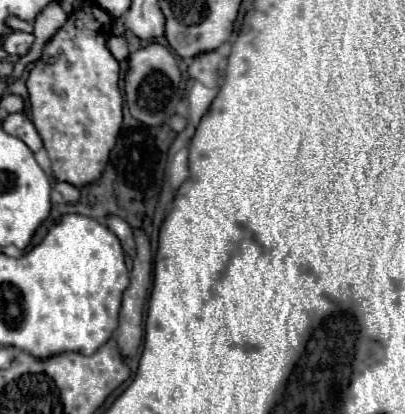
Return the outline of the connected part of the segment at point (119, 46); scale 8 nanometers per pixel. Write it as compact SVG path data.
M110 36L108 38L108 50L112 52L112 56L118 60L118 62L124 62L128 58L128 42L124 36Z

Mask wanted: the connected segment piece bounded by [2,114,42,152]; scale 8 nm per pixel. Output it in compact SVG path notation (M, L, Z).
M10 114L2 122L2 128L4 128L4 132L10 132L12 136L18 136L32 152L38 152L42 148L42 138L40 138L32 120L26 114Z

